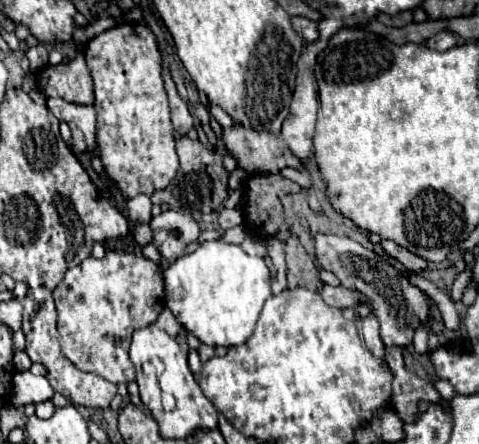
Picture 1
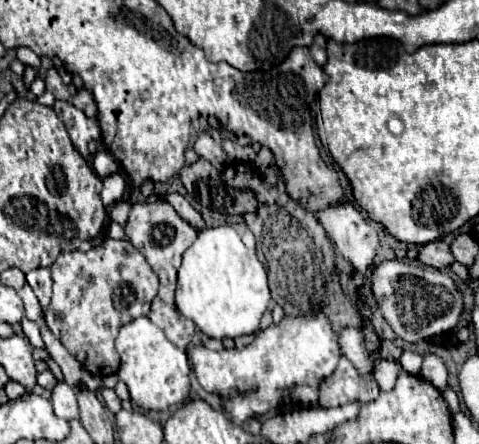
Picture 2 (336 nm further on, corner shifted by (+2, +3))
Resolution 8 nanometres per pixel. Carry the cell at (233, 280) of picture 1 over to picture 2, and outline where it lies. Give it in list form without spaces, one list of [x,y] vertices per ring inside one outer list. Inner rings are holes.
[[[232,226],[200,230],[196,242],[184,252],[178,270],[176,308],[190,318],[200,332],[222,340],[254,334],[260,328],[260,318],[268,302],[270,290],[266,270],[256,250],[246,248]]]

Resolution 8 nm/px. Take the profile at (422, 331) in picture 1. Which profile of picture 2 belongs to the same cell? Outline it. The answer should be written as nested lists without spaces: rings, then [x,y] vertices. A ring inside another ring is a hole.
[[[404,352],[404,354],[400,356],[400,364],[402,364],[402,368],[404,368],[406,372],[418,374],[418,372],[420,372],[420,366],[422,366],[422,356],[416,354],[416,352]]]

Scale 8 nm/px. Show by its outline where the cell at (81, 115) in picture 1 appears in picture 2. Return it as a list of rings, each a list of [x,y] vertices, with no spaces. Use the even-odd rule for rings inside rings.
[[[56,100],[54,112],[58,114],[58,118],[62,118],[62,122],[64,122],[76,150],[84,158],[88,158],[90,155],[88,142],[90,140],[100,142],[100,126],[98,126],[96,118],[88,118],[82,110],[78,110],[70,102],[62,102],[62,100]]]

